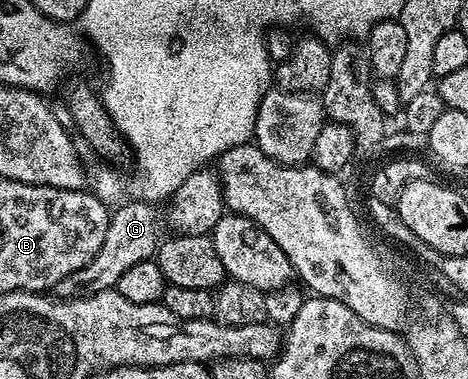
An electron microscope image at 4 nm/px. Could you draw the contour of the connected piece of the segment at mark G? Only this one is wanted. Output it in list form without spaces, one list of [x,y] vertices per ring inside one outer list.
[[[137,199],[119,204],[110,214],[110,226],[108,235],[104,235],[104,247],[100,247],[100,251],[96,251],[89,263],[80,267],[80,271],[72,271],[72,275],[60,279],[60,283],[54,285],[53,296],[59,299],[91,297],[93,293],[114,289],[120,275],[124,275],[128,267],[151,260],[164,240],[164,217],[161,212],[157,213],[154,209],[157,208],[151,202]]]

